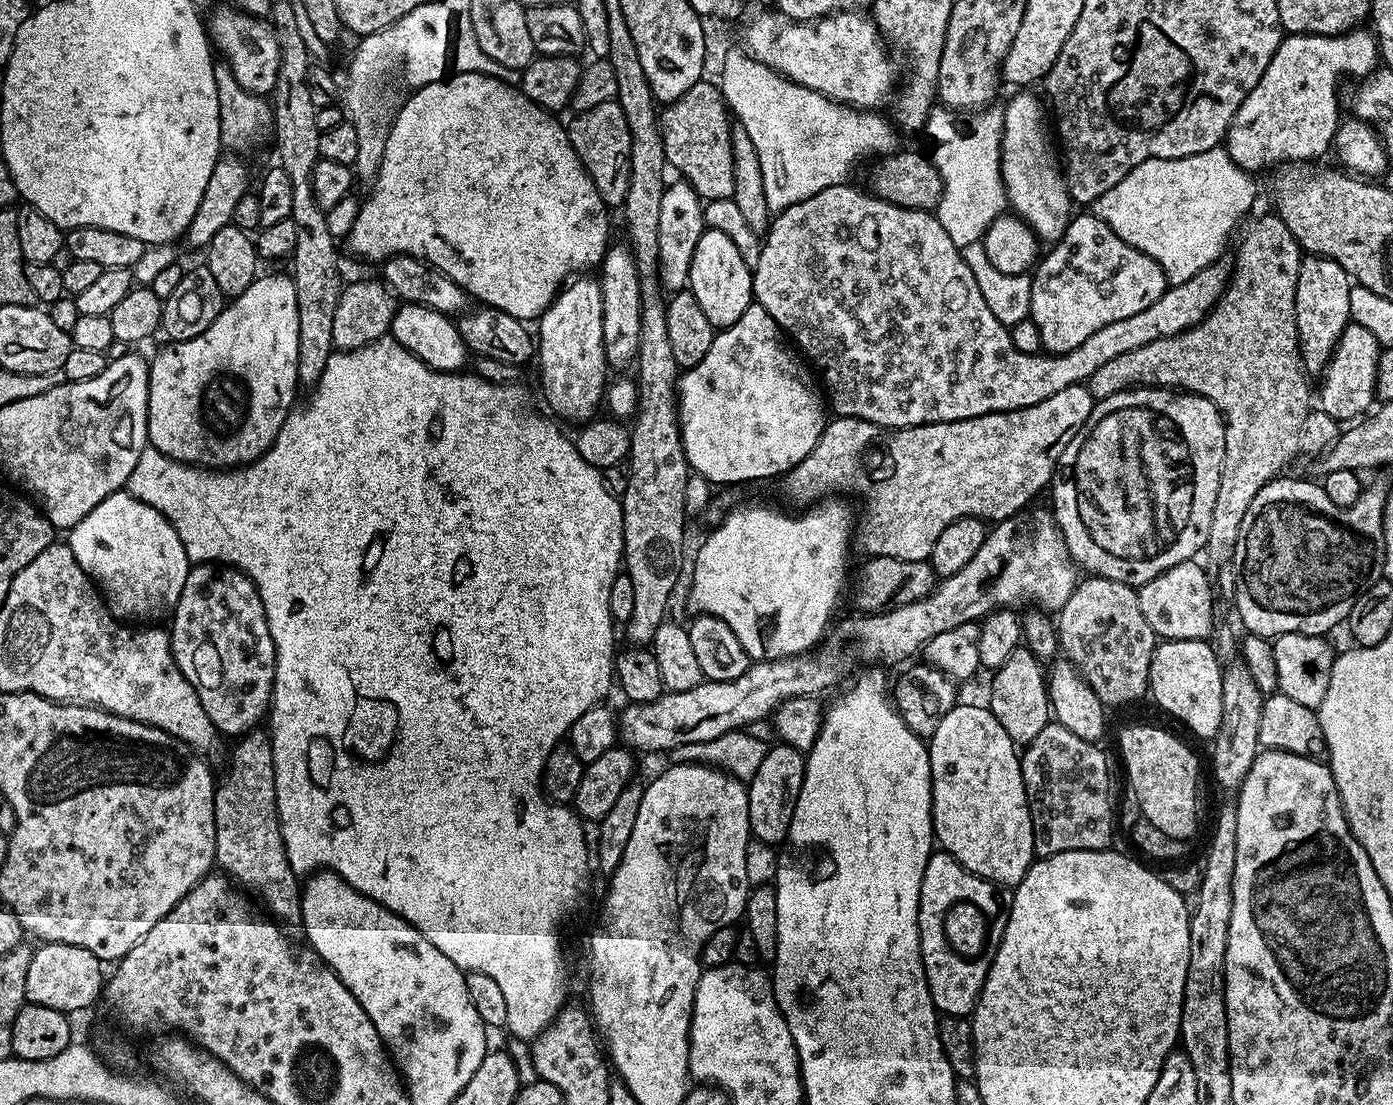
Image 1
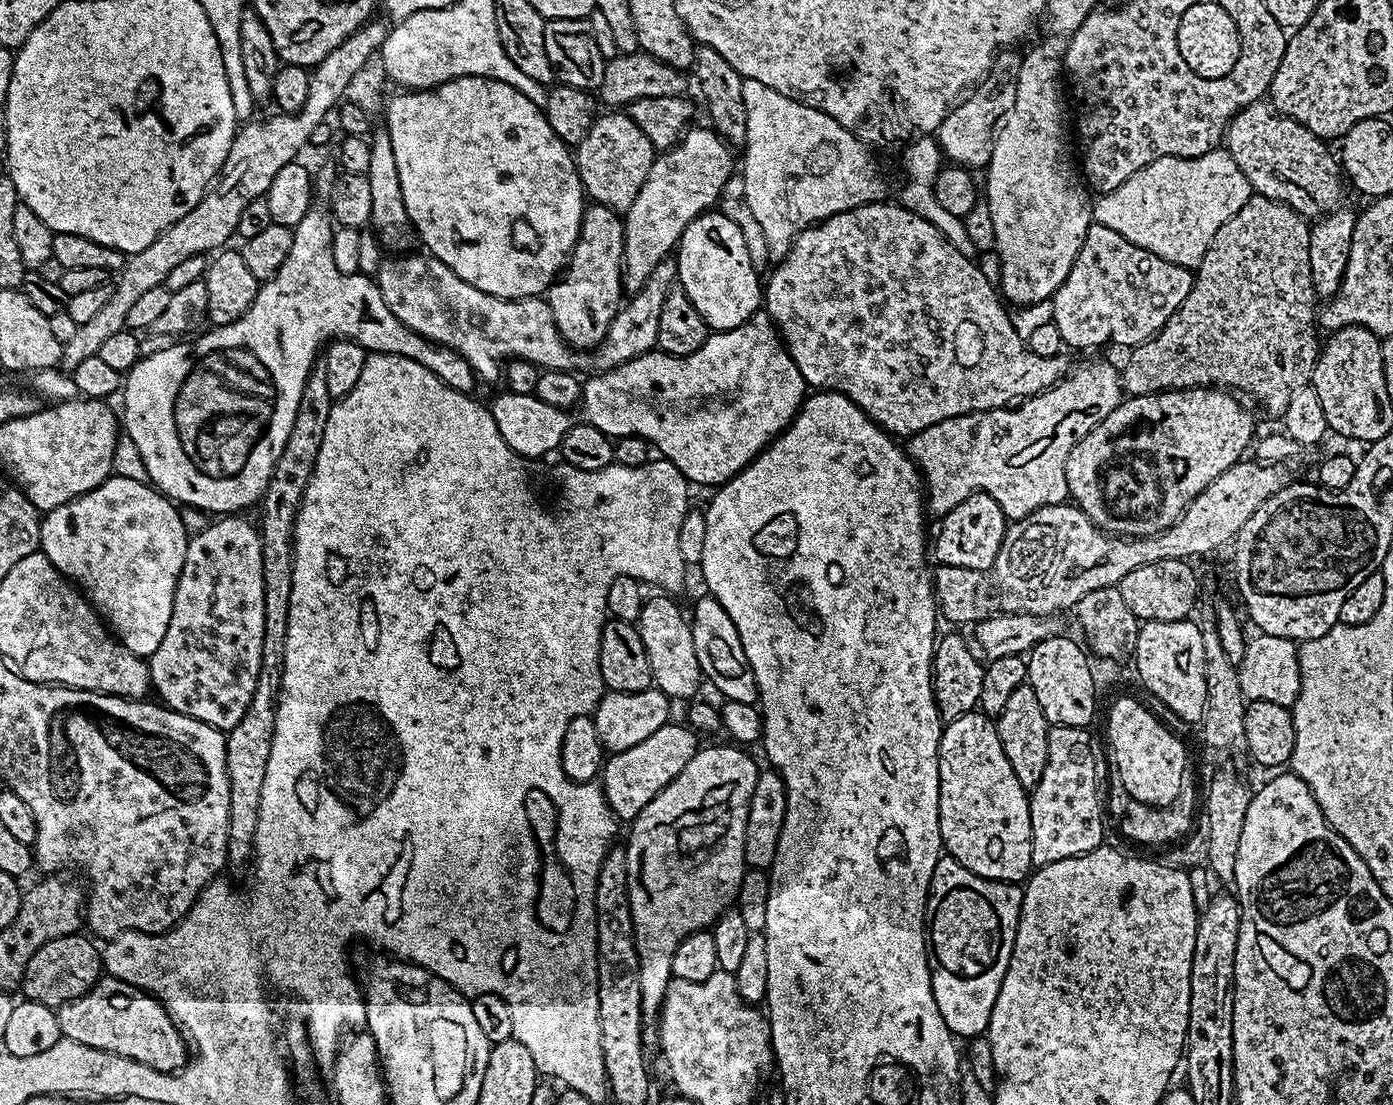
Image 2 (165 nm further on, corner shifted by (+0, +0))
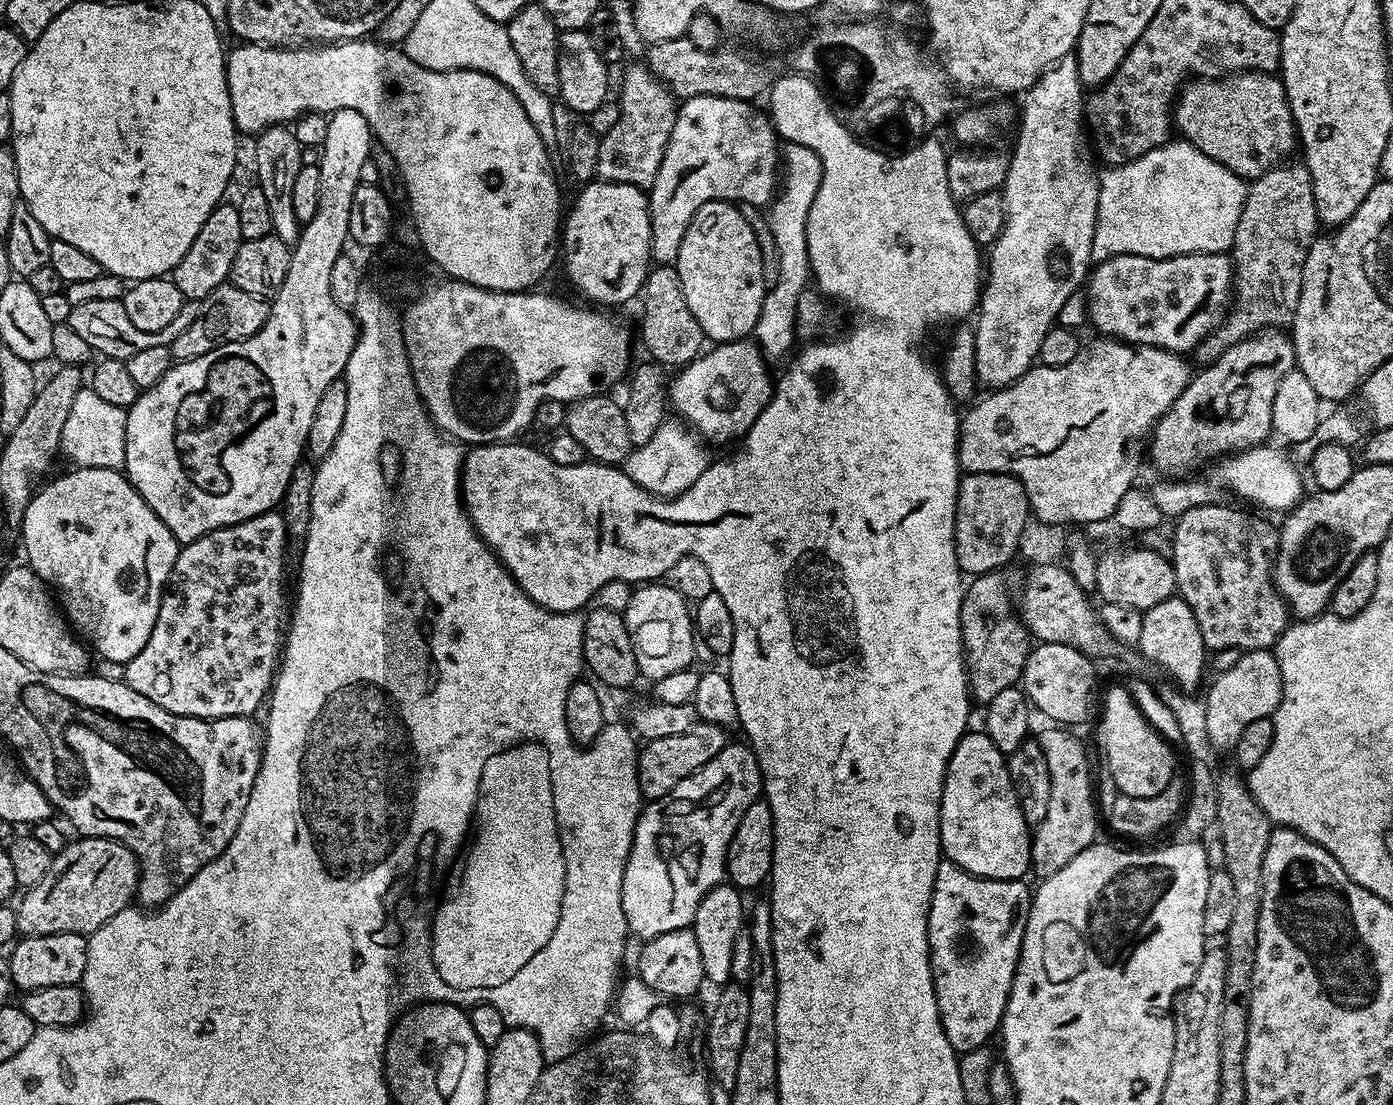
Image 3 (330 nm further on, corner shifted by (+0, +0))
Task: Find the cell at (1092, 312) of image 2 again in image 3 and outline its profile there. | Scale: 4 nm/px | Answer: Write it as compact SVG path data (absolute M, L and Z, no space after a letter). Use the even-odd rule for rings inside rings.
M1189 252L1187 256L1157 260L1138 254L1118 254L1099 261L1086 281L1088 320L1100 331L1097 333L1126 344L1145 344L1177 354L1191 353L1220 325L1233 295L1232 261L1222 252Z

